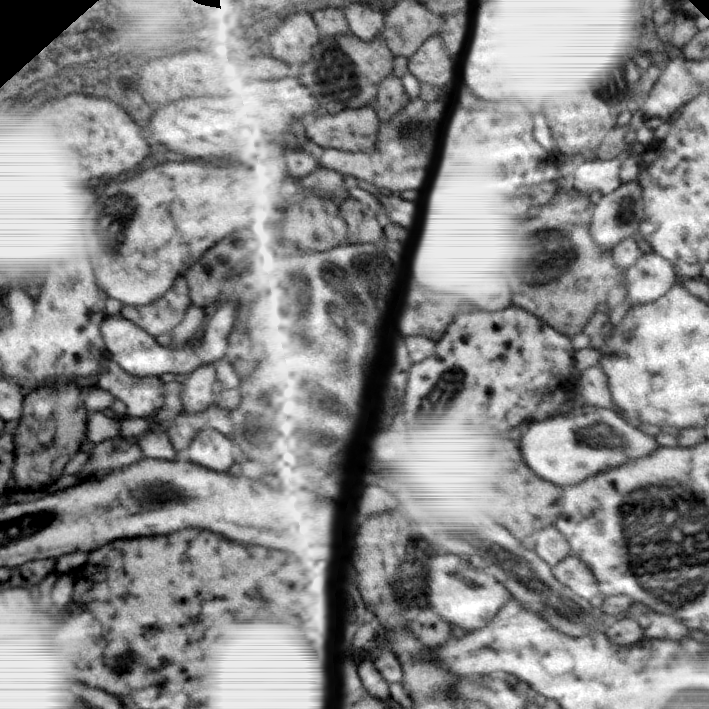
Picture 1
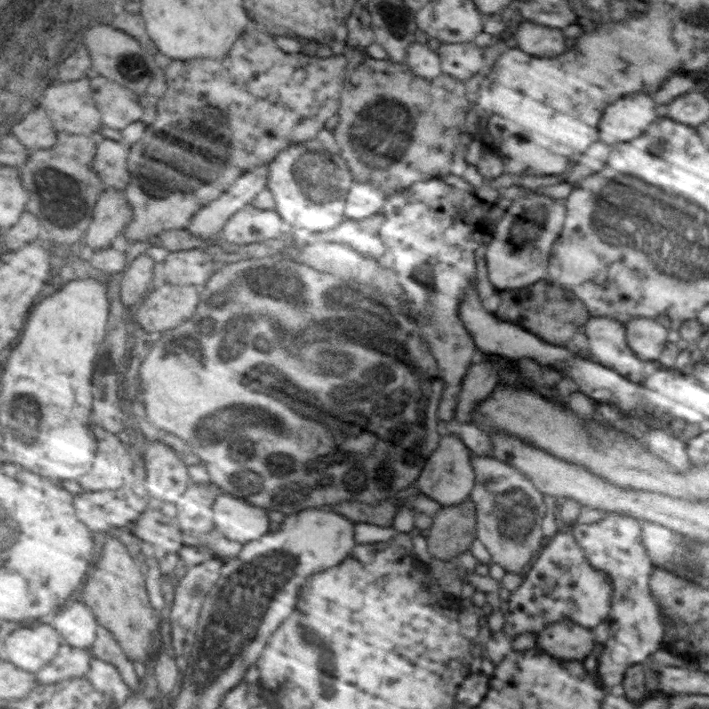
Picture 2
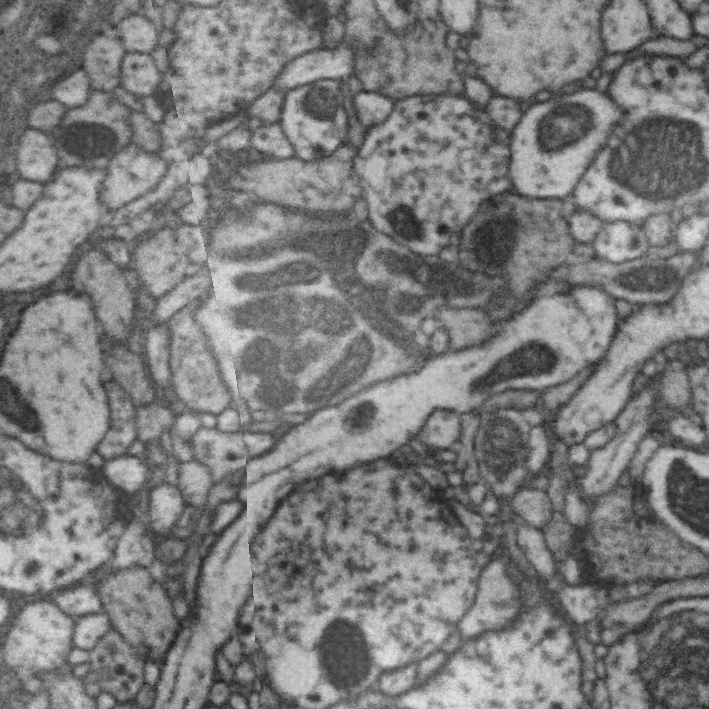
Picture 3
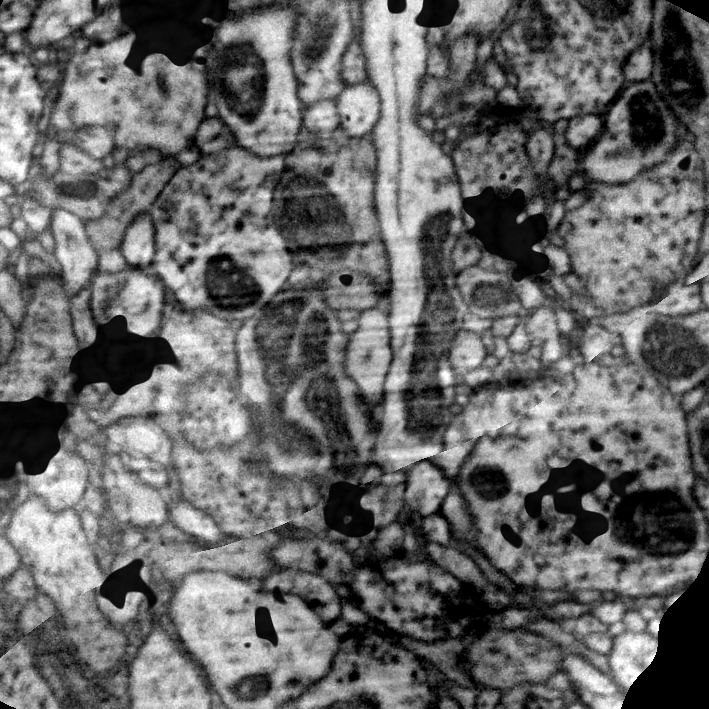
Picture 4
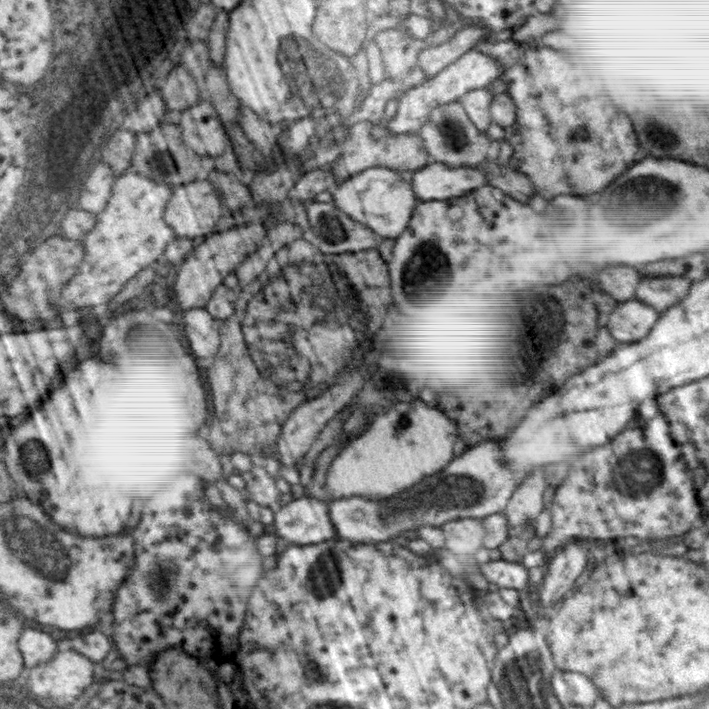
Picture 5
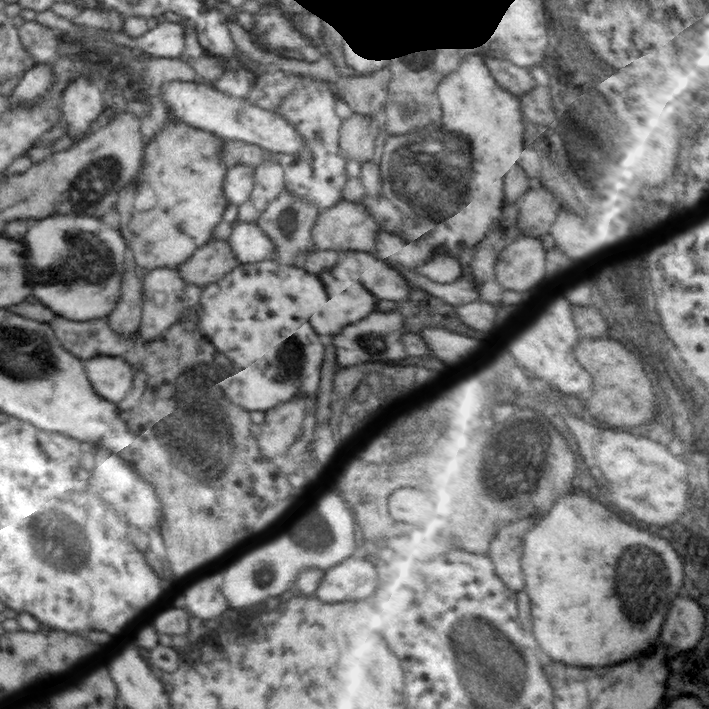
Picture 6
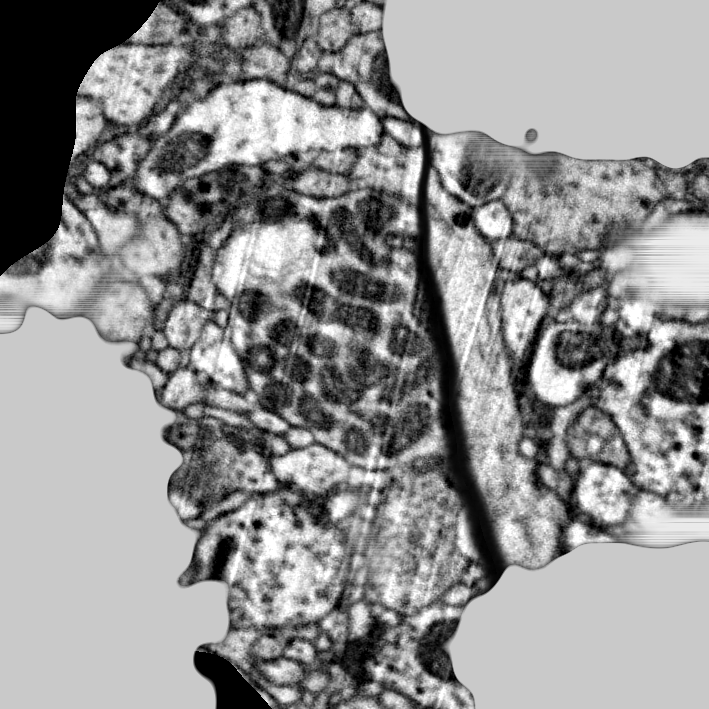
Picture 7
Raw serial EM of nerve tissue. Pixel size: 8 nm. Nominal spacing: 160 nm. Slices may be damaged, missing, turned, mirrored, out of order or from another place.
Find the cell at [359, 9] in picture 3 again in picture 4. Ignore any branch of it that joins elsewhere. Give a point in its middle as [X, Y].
[108, 232]

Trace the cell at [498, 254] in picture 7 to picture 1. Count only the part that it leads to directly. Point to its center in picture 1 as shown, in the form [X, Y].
[418, 313]

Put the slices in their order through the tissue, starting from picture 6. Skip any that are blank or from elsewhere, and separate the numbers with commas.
6, 5, 4, 3, 1, 2, 7

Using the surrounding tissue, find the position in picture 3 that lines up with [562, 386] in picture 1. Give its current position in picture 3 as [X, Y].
[479, 125]

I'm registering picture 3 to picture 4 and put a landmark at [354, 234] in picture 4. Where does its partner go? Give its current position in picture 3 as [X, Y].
[495, 290]

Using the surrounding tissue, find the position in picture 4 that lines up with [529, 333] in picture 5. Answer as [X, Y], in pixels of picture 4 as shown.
[319, 213]

